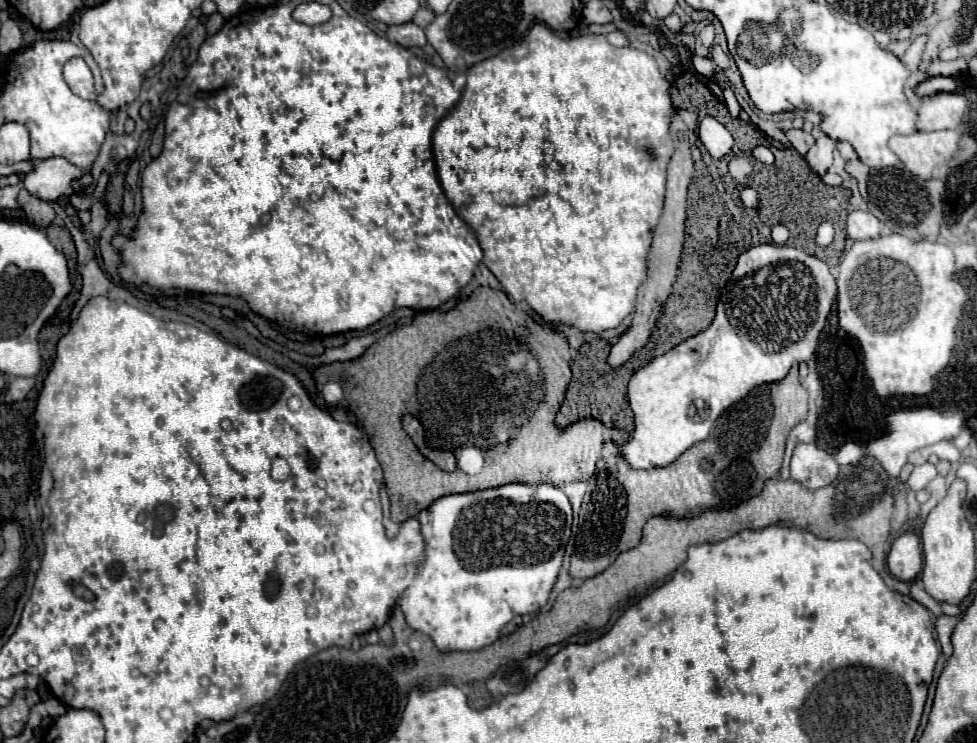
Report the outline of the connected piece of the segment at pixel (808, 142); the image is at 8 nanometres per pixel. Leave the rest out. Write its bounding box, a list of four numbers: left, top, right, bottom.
[788,129,814,155]

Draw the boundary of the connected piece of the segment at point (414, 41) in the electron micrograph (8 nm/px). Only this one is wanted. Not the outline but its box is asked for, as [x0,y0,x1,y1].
[386,23,426,47]

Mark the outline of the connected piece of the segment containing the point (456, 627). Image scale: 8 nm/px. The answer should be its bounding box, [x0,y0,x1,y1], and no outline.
[400,483,572,651]

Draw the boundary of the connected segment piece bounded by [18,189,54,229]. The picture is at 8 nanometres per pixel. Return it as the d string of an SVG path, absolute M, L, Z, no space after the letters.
M22 189L22 191L18 193L18 203L20 203L22 209L26 211L26 217L28 217L28 221L30 221L32 225L44 229L44 227L48 227L48 225L54 221L54 209L52 209L48 203L44 203L44 201L28 195L26 189Z

